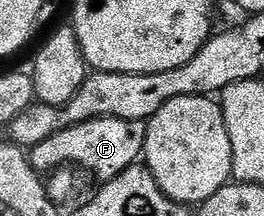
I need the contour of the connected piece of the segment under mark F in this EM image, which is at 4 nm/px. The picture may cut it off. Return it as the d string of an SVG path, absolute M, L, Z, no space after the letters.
M117 118L86 120L82 124L66 128L62 132L54 132L54 136L46 136L46 140L42 140L42 144L31 147L28 162L41 176L48 176L53 171L64 167L79 168L78 166L81 166L82 169L89 170L97 178L97 183L103 184L114 180L119 174L126 172L126 168L135 166L141 161L147 131L147 125L138 120L118 120Z

